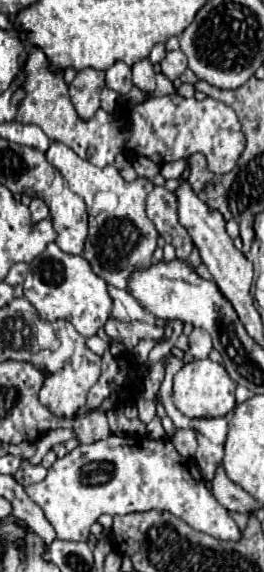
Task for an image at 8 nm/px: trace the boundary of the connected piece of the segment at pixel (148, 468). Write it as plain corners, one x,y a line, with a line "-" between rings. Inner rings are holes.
110,435
104,441
78,445
66,457
56,459
46,479
28,485
26,493
42,507
62,541
88,541
92,523
104,513
128,515
152,509
168,511
192,529
222,541
238,541
242,535
234,519
206,487
196,463
182,457
170,439

